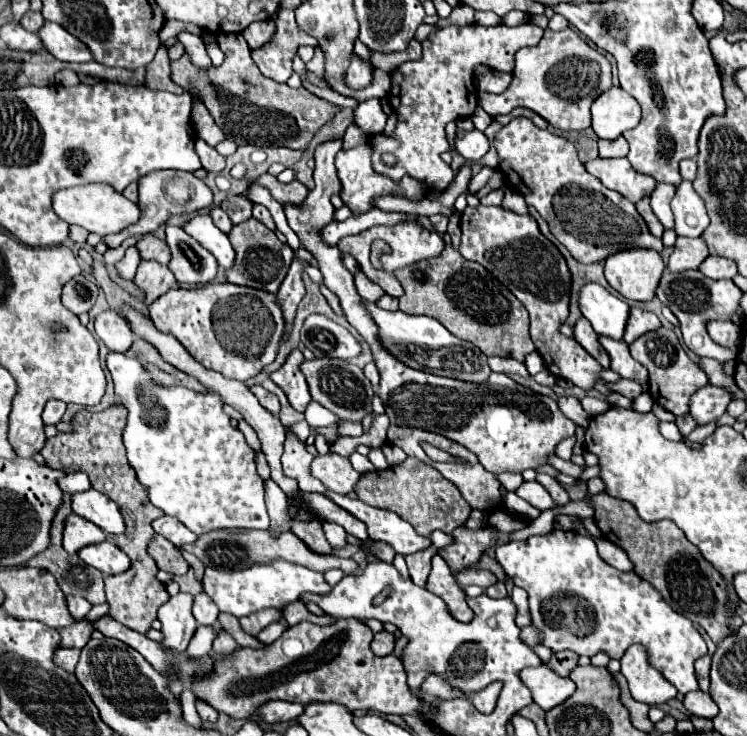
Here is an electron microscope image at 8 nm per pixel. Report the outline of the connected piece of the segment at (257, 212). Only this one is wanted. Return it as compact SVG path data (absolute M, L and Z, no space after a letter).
M253 203L252 215L257 220L263 222L270 230L276 230L275 223L268 209L261 204Z

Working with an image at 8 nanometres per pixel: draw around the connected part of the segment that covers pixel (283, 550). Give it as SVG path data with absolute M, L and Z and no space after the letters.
M213 530L207 534L201 534L197 542L191 546L183 546L183 550L195 554L205 566L227 572L227 570L245 570L249 566L257 564L271 564L275 560L287 560L291 564L305 566L315 572L327 572L331 568L339 568L345 574L355 574L359 564L355 560L343 560L333 554L315 554L309 546L305 546L303 540L299 540L291 530L281 532L279 536L273 536L271 530Z

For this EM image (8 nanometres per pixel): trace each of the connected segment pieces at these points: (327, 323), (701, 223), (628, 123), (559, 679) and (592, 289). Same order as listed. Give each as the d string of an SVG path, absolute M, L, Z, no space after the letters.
M311 314L311 316L305 320L305 324L303 324L303 328L301 328L301 342L303 342L317 358L329 356L329 358L351 360L351 358L355 358L355 356L361 354L361 342L359 342L347 328L335 324L333 320L329 320L329 318L323 316L323 314Z
M683 180L671 200L671 210L675 216L675 232L679 236L697 238L709 226L709 216L703 200L693 190L691 182Z
M617 86L603 92L593 102L591 114L593 114L595 134L599 138L607 138L607 140L615 140L625 130L635 128L641 120L639 102Z
M541 664L539 668L525 668L519 676L523 684L531 690L533 700L543 710L551 710L563 704L575 692L575 682L571 682L571 678L559 676L545 664Z
M591 282L581 288L579 306L581 306L583 316L591 322L593 330L599 336L623 340L625 326L627 326L627 314L631 310L631 306L625 300L613 296L603 286Z

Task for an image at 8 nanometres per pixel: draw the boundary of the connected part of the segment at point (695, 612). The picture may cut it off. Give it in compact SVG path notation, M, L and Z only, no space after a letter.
M607 492L591 496L591 506L595 508L595 522L603 536L623 548L633 562L633 572L643 580L651 582L663 594L663 600L681 616L705 628L713 642L729 636L727 618L731 616L725 610L725 584L719 572L701 556L699 548L687 540L687 536L673 522L655 522L647 524L639 518L635 506L621 498L611 498Z

